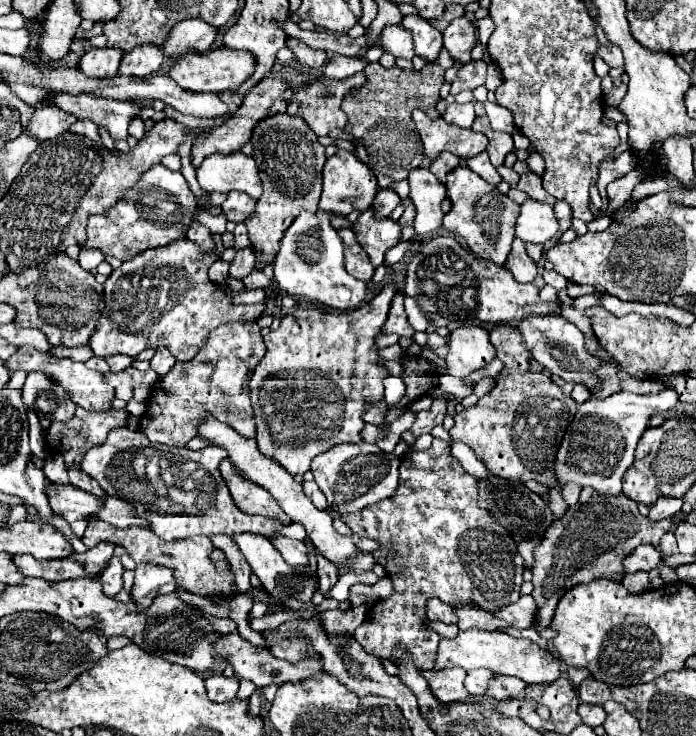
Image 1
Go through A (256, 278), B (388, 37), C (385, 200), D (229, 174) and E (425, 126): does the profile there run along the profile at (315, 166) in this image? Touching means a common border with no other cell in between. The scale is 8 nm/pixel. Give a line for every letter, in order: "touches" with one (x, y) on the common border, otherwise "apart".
A: touches (264, 267)
B: apart
C: apart
D: touches (258, 176)
E: apart

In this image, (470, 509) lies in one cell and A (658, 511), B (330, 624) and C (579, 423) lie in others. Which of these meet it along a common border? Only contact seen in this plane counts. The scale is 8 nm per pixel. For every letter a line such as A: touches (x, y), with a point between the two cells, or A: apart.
A: apart
B: touches (362, 621)
C: apart

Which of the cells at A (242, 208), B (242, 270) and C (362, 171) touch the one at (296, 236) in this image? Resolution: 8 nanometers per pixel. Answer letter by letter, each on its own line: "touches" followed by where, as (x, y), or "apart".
A: apart
B: apart
C: touches (326, 211)

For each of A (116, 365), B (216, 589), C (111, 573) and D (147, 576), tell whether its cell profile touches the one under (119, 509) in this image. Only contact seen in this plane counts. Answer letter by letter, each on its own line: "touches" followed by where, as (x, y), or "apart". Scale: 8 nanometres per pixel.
A: apart
B: touches (121, 528)
C: apart
D: apart

